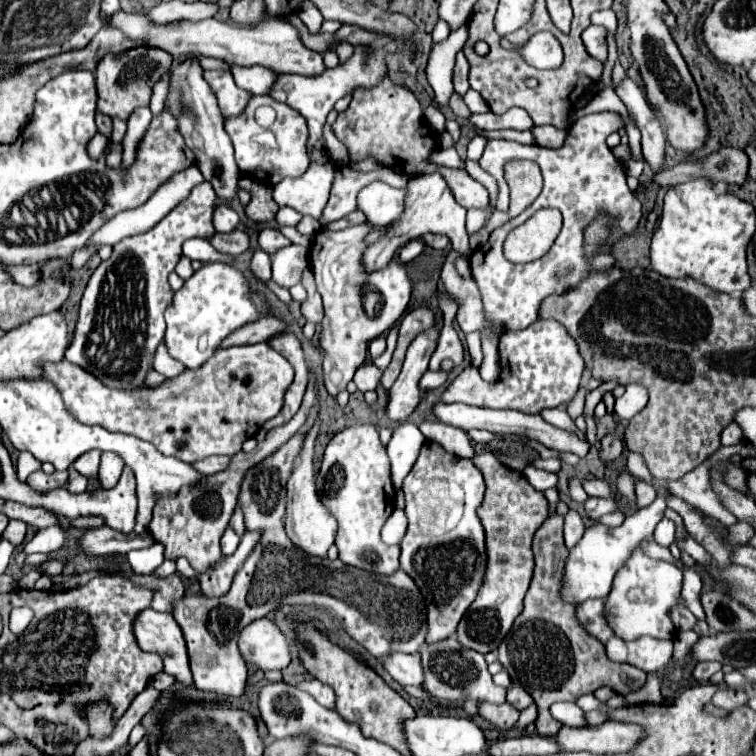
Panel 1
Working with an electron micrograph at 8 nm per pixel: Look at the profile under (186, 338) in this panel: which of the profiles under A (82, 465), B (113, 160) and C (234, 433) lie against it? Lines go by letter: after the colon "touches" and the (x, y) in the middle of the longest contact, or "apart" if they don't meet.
A: apart
B: apart
C: touches (205, 361)

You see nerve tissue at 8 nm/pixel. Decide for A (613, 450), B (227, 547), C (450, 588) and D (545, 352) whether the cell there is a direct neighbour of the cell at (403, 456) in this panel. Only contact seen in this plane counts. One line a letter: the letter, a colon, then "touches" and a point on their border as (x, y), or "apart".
A: apart
B: apart
C: touches (412, 466)
D: apart

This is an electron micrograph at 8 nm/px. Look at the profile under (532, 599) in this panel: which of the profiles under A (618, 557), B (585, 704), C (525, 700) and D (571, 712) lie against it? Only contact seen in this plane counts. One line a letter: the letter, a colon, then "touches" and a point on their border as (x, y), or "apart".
A: touches (562, 583)
B: touches (584, 694)
C: touches (526, 691)
D: touches (553, 716)

